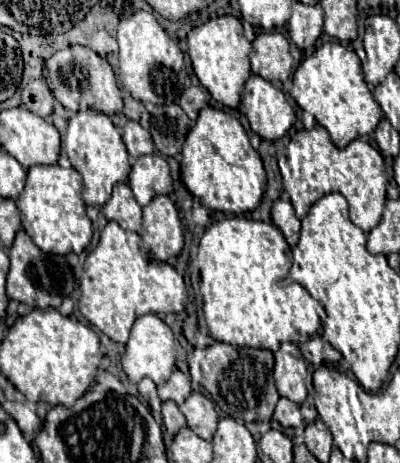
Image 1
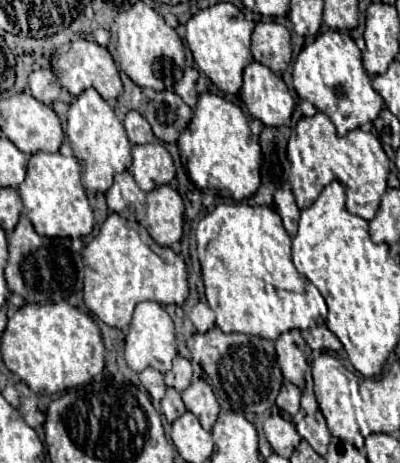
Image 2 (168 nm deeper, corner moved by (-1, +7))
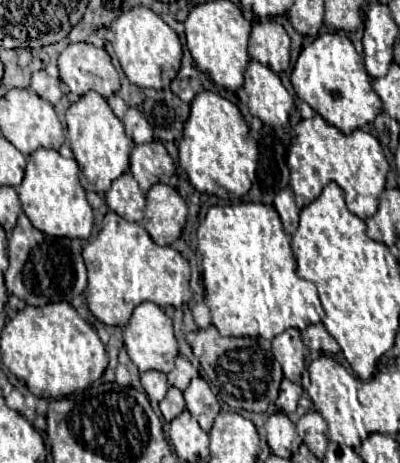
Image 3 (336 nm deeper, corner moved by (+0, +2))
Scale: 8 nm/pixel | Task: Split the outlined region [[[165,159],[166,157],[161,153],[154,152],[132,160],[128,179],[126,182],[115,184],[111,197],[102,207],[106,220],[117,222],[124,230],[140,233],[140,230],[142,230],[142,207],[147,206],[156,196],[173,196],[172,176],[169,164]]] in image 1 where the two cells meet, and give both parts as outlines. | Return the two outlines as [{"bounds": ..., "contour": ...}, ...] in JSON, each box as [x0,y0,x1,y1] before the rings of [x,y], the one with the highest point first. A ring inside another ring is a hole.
[{"bounds":[127,152,174,207],"contour":[[[154,152],[132,160],[127,185],[141,207],[161,195],[173,196],[174,189],[166,157]]]},{"bounds":[102,182,142,233],"contour":[[[126,182],[115,184],[102,211],[106,220],[117,222],[124,230],[136,233],[142,230],[142,207]]]}]

